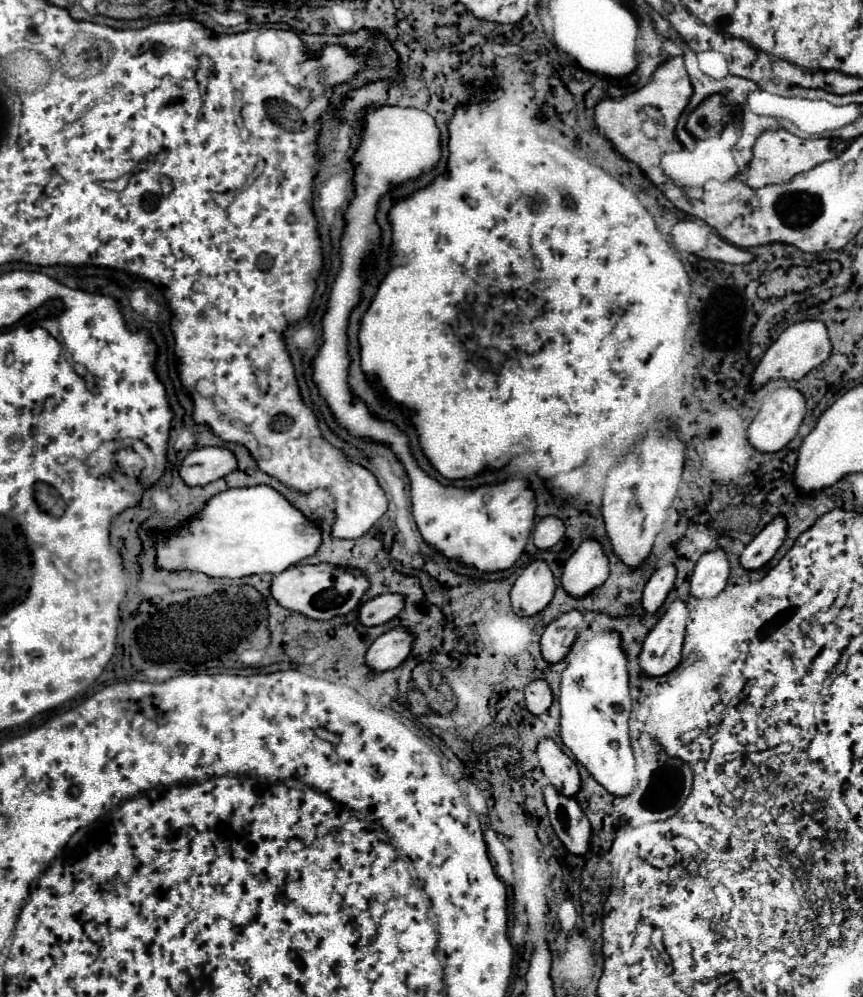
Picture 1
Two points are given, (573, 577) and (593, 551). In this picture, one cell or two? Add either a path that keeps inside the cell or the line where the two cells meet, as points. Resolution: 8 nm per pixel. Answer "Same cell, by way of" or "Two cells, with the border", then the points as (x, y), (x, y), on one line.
Same cell, by way of (581, 564)

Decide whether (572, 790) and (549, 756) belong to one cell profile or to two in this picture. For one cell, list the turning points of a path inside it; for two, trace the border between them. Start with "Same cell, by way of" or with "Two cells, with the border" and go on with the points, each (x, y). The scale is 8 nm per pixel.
Same cell, by way of (571, 784)

